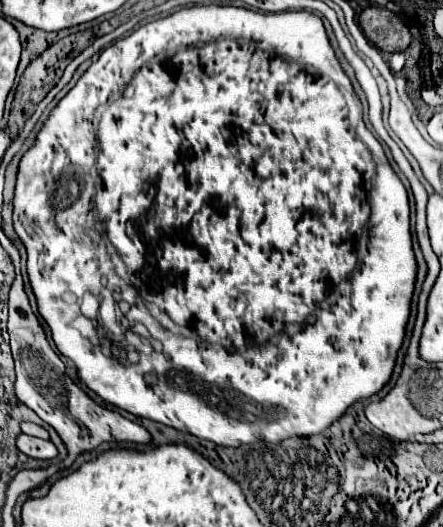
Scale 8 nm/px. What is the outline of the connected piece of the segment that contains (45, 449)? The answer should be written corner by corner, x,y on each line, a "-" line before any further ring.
18,434
16,436
16,446
20,452
24,452
26,456
32,458
42,458
42,460
52,460
56,458
56,446
50,440
40,440
34,436
26,436
26,434

